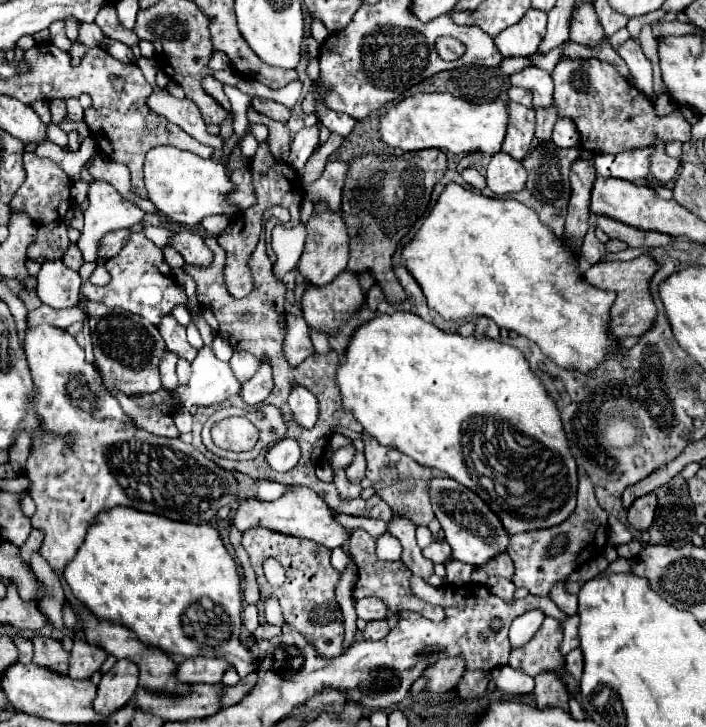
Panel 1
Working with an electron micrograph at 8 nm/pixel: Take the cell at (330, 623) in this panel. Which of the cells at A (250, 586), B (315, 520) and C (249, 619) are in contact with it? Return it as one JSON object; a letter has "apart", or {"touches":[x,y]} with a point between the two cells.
{"A":{"touches":[256,579]},"B":{"touches":[288,535]},"C":{"touches":[257,619]}}

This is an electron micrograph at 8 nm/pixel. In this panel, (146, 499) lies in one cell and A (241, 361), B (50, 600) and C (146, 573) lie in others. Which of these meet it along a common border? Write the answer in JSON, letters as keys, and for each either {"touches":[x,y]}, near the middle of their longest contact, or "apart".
{"A":"apart","B":{"touches":[46,561]},"C":{"touches":[134,509]}}

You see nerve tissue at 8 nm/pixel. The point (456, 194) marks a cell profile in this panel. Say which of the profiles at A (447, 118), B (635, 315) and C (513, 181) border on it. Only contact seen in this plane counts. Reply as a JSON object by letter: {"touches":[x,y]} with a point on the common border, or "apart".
{"A":"apart","B":{"touches":[610,306]},"C":{"touches":[505,196]}}

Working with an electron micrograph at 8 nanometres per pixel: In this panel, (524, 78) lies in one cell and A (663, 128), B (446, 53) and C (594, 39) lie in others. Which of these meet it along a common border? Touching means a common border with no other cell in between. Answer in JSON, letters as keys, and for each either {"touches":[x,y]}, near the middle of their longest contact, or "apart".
{"A":{"touches":[553,88]},"B":"apart","C":"apart"}

